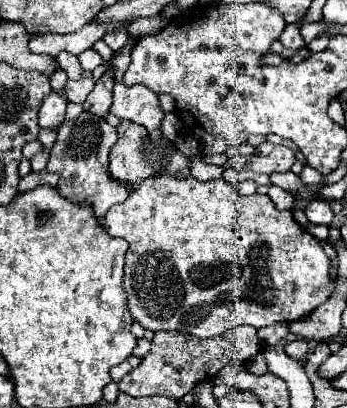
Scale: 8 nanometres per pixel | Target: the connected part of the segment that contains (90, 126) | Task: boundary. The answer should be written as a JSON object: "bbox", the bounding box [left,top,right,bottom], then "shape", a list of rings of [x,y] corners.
{"bbox":[47,112,129,220],"shape":[[[83,112],[77,120],[65,122],[59,126],[57,142],[51,150],[51,158],[47,164],[49,172],[57,172],[61,176],[57,188],[61,196],[75,204],[93,206],[99,220],[107,214],[107,210],[115,204],[121,204],[129,196],[129,188],[111,180],[109,176],[109,150],[117,142],[117,130],[109,126],[103,118]]]}

